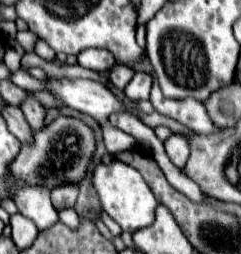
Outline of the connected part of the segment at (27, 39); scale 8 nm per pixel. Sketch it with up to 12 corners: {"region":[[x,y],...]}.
{"region":[[17,32],[19,42],[27,52],[33,52],[39,36],[27,32]]}

